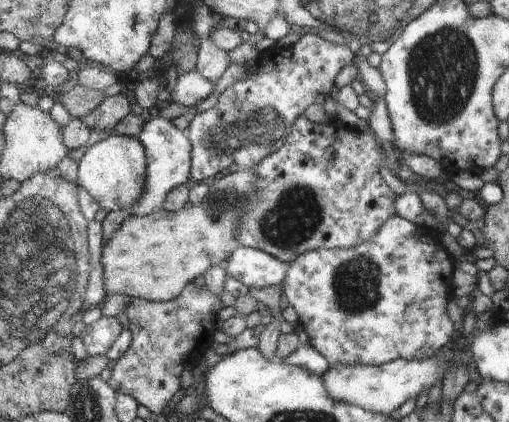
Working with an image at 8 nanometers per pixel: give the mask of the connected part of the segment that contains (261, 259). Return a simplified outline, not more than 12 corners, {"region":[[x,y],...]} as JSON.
{"region":[[236,245],[227,275],[248,288],[281,286],[288,264]]}

